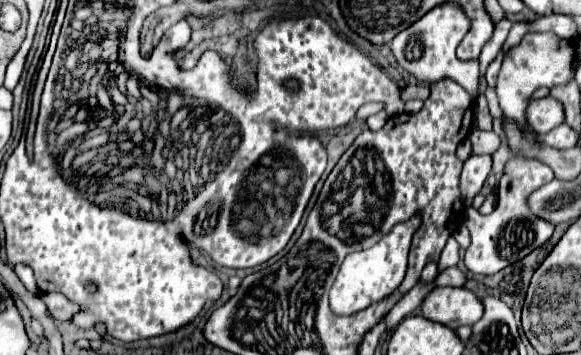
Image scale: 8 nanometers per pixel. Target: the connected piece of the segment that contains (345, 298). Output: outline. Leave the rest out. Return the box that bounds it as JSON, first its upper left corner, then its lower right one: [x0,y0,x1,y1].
[329,214,421,316]

